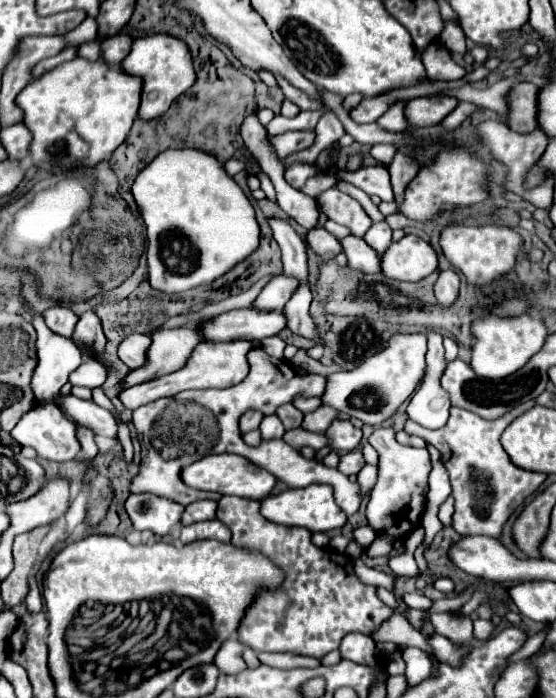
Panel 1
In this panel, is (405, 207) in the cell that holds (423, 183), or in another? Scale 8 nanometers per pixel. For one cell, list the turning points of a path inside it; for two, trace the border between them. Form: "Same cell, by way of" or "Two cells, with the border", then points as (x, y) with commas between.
Same cell, by way of (414, 195)

